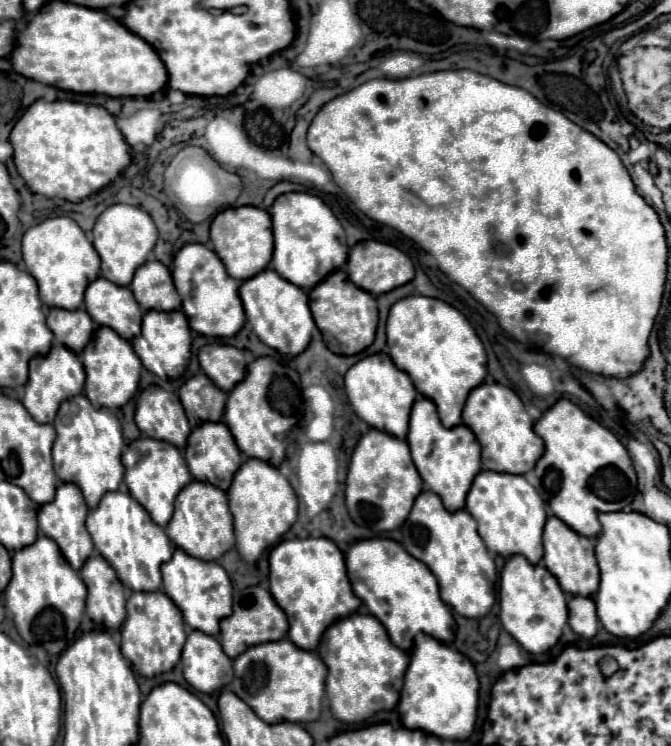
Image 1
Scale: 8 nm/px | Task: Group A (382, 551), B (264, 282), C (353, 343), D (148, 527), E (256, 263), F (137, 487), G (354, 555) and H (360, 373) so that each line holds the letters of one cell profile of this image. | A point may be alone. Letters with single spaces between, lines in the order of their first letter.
A G
B
C
D
E
F
H

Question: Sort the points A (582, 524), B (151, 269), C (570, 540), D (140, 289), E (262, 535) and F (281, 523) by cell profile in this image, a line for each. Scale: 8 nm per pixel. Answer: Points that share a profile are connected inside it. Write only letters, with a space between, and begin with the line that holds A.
A
B D
C
E F

